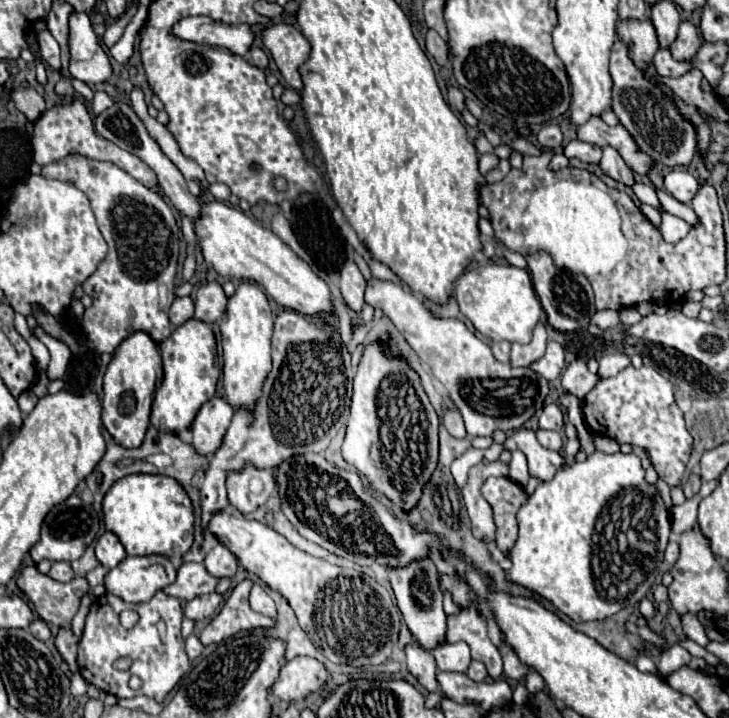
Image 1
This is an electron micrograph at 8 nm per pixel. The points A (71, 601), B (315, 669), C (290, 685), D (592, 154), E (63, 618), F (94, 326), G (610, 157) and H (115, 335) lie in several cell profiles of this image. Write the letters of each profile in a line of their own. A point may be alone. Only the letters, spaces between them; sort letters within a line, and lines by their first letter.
A E
B C
D
F H
G

